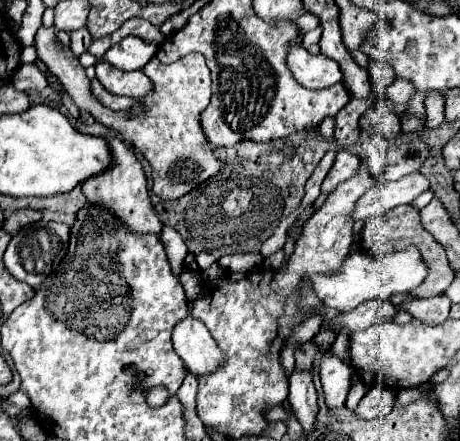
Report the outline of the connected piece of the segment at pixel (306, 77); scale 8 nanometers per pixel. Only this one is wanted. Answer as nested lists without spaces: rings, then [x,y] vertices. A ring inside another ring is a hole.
[[[297,45],[287,55],[287,65],[295,79],[303,83],[307,89],[323,89],[339,83],[343,79],[341,67],[331,57],[323,53],[311,55],[305,47]]]

